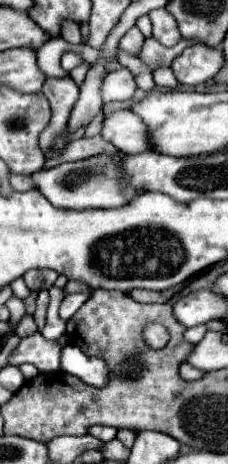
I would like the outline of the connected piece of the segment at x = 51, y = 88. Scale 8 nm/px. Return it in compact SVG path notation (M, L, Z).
M71 77L47 79L47 85L43 85L43 95L51 103L51 121L39 137L39 147L47 155L53 149L57 137L67 129L71 109L79 99L79 87Z

